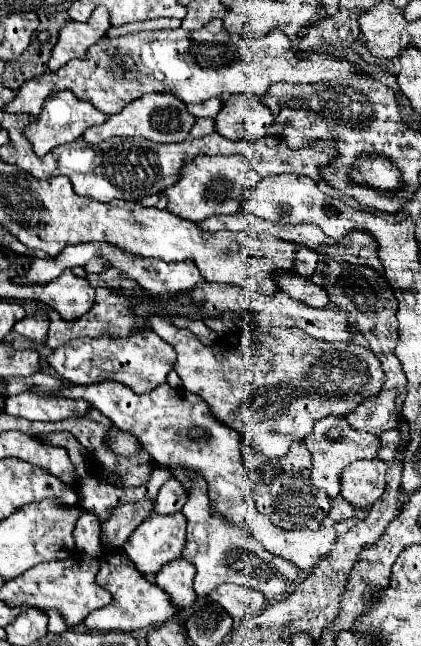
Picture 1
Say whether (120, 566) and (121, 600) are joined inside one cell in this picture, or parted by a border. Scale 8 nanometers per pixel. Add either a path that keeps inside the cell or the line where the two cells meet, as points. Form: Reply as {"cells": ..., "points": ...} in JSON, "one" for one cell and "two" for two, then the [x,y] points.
{"cells":"one","points":[[125,597]]}

